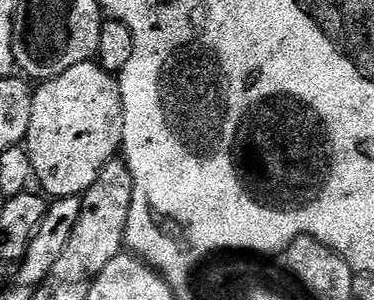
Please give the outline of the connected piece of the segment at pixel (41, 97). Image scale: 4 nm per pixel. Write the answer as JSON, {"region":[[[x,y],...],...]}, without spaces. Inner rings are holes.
{"region":[[[96,60],[79,63],[63,71],[63,75],[52,77],[50,81],[40,82],[36,86],[31,107],[31,127],[27,138],[27,148],[33,164],[36,184],[41,184],[40,188],[50,198],[84,195],[95,183],[97,176],[101,174],[101,168],[118,156],[122,148],[122,139],[121,86],[118,78],[108,73]]]}

